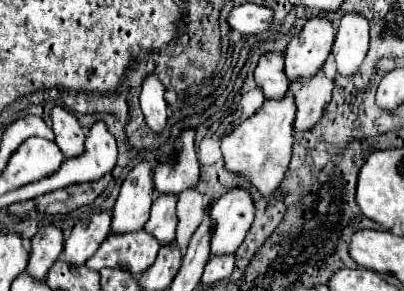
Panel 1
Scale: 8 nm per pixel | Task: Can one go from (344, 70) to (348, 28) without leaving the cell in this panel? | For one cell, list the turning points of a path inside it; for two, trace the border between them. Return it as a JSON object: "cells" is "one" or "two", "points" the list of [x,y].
{"cells":"one","points":[[353,48]]}

